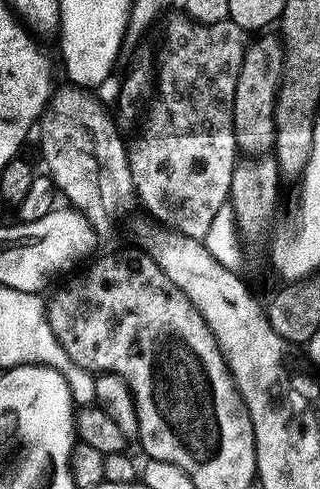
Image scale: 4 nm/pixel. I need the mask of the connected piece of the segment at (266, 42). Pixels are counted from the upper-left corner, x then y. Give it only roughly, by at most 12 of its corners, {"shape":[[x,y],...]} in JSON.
{"shape":[[259,35],[243,52],[233,99],[235,147],[275,148],[282,46]]}

